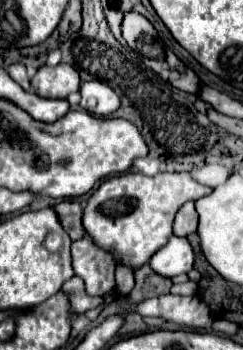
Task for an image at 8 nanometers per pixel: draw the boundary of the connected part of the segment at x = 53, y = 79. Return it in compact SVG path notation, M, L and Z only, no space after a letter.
M58 64L54 68L42 66L42 68L38 68L38 72L32 78L32 88L42 98L68 98L68 94L78 92L78 84L80 84L80 76L70 64Z

